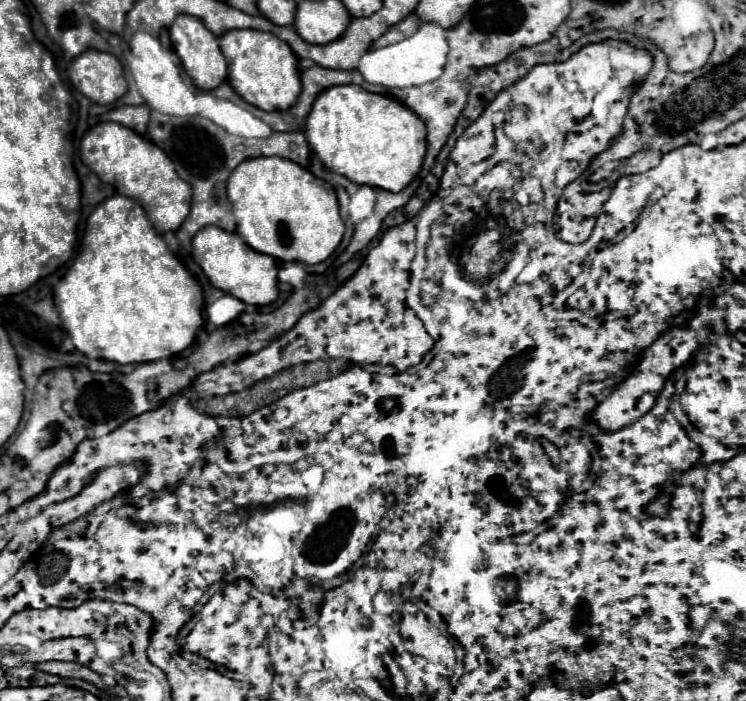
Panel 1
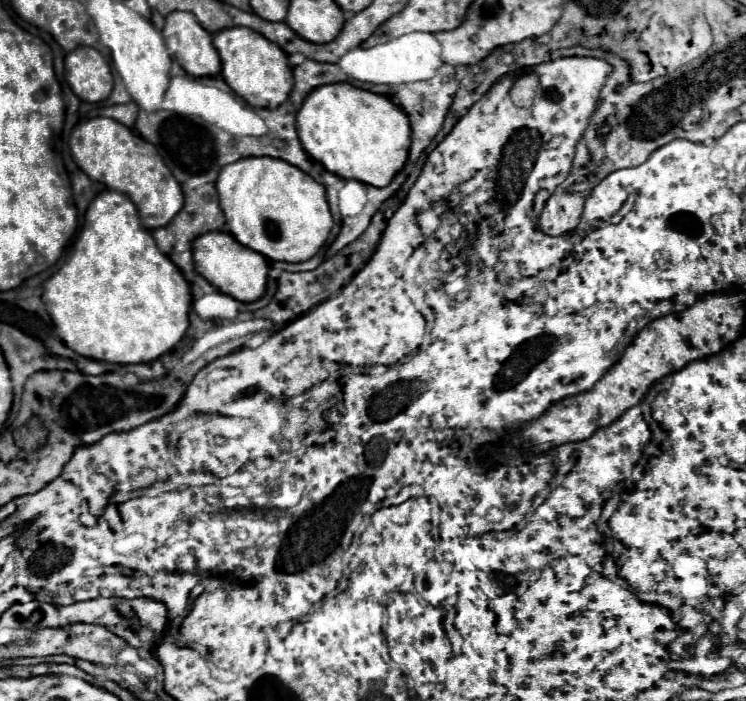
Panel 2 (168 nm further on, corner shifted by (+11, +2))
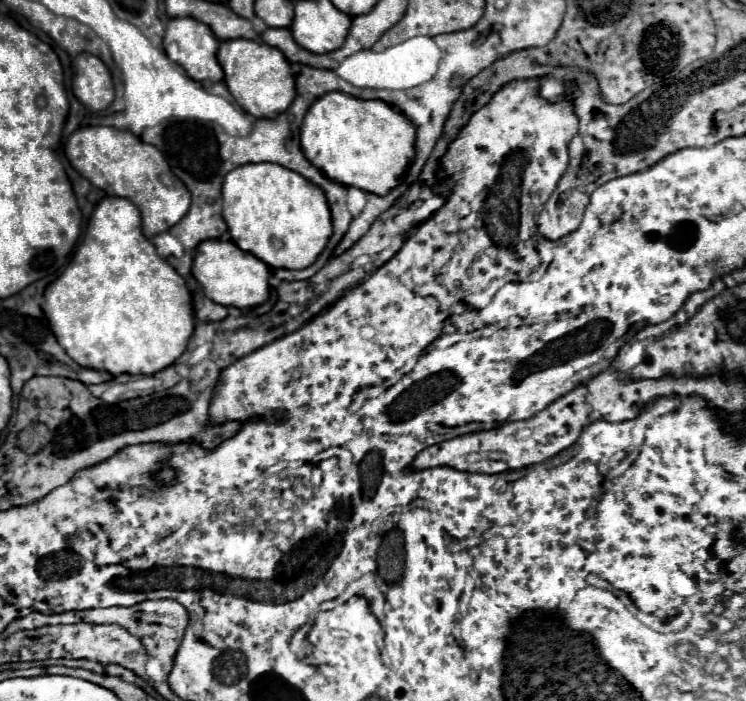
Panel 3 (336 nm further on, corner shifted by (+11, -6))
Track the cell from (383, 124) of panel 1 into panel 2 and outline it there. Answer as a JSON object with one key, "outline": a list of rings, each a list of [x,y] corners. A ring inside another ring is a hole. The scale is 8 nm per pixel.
{"outline":[[[348,82],[314,88],[304,100],[298,120],[302,148],[328,172],[370,186],[388,186],[408,160],[410,122],[406,112],[386,96],[360,90]]]}

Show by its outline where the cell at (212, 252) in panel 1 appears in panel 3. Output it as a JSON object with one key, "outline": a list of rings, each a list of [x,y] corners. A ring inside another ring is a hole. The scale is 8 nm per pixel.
{"outline":[[[204,240],[198,244],[192,264],[194,278],[202,284],[204,294],[222,306],[252,308],[268,300],[268,278],[270,268],[256,256],[236,248],[232,240]]]}

